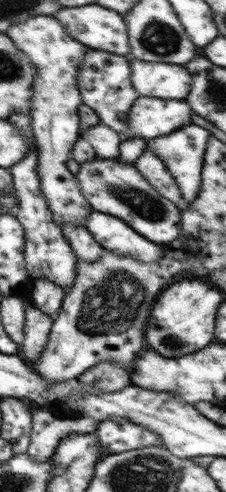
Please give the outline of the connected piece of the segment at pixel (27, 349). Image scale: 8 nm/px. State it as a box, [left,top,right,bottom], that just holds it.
[20,298,54,363]

